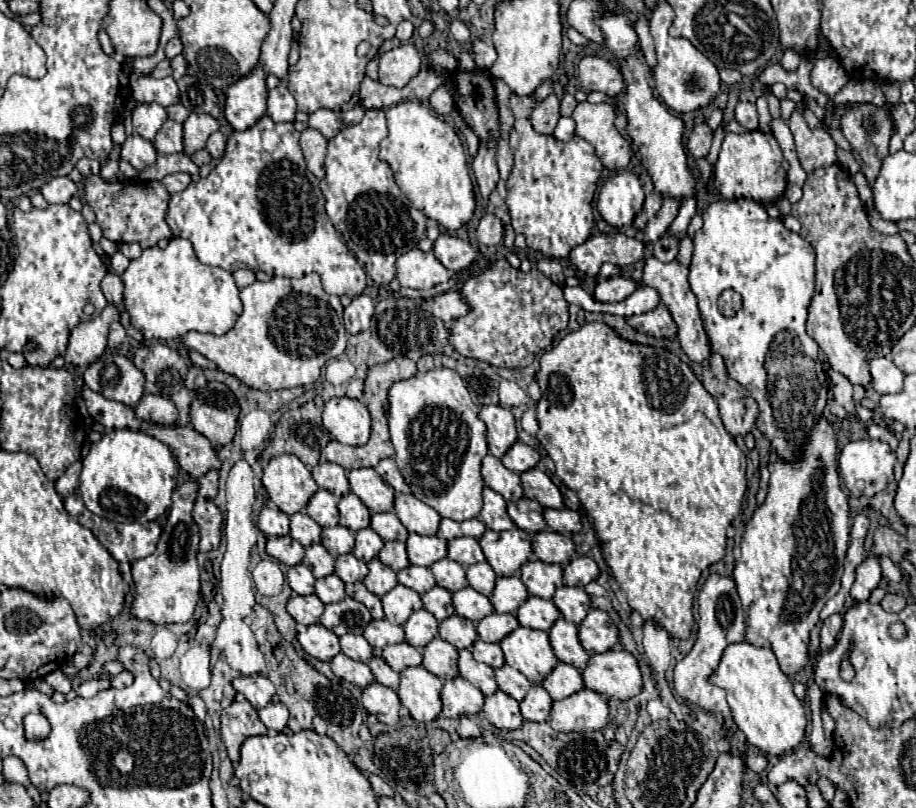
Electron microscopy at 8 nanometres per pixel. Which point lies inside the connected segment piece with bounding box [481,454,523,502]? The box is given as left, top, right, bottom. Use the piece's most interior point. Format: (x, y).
(508, 484)

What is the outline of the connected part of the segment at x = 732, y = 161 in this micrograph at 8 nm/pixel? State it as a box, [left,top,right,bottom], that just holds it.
[713,130,787,206]

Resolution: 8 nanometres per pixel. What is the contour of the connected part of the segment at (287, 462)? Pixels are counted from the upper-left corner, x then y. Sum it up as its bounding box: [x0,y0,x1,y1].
[263,454,319,512]

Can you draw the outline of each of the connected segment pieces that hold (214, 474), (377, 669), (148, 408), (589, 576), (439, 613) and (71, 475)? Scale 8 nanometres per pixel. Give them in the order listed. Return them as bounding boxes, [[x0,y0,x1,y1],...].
[[199,470,219,498],[369,656,399,690],[135,394,177,426],[563,556,599,588],[421,586,453,622],[55,450,87,498]]

